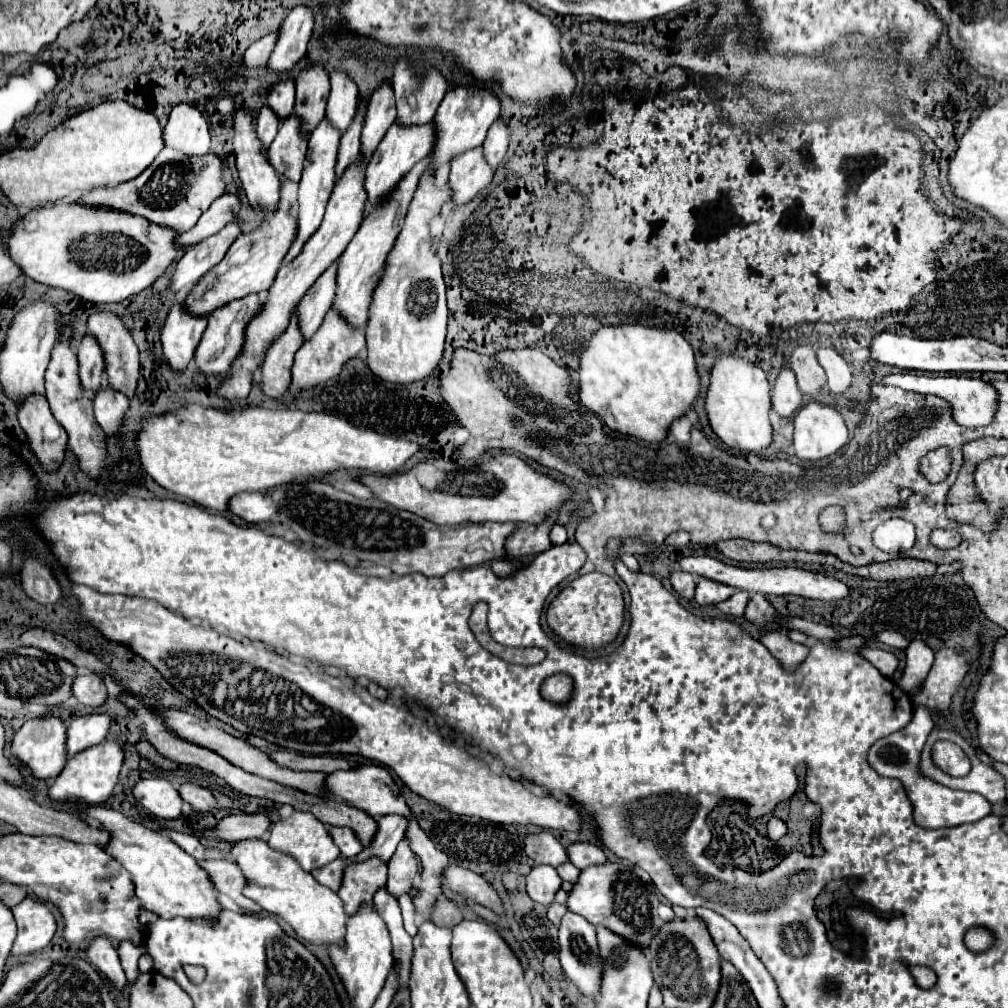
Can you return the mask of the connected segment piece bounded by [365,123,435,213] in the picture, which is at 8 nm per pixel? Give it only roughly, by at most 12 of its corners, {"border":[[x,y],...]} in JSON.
{"border":[[431,123],[391,125],[367,165],[365,213],[435,147]]}

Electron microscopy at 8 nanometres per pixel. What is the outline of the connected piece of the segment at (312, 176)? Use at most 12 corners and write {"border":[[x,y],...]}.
{"border":[[327,117],[309,139],[299,181],[299,231],[285,263],[319,229],[339,151]]}

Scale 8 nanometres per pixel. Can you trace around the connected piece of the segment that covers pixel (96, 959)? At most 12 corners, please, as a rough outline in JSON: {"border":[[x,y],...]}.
{"border":[[93,939],[85,953],[107,979],[127,983],[111,939]]}

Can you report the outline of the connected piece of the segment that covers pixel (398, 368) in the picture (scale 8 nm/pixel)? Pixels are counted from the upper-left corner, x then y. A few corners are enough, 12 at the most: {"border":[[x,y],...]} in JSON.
{"border":[[425,171],[371,297],[367,363],[433,375],[447,303],[429,221],[451,201]]}

